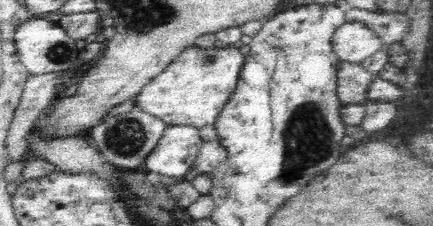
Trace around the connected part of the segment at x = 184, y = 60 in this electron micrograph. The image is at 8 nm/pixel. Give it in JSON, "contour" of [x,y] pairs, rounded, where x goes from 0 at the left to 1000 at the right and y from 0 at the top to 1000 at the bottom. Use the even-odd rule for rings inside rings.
{"contour":[[[499,199],[478,217],[436,208],[390,283],[381,314],[370,319],[319,412],[316,473],[330,496],[376,531],[386,553],[450,553],[460,566],[494,549],[524,451],[543,425],[566,283],[568,248],[543,199]]]}

